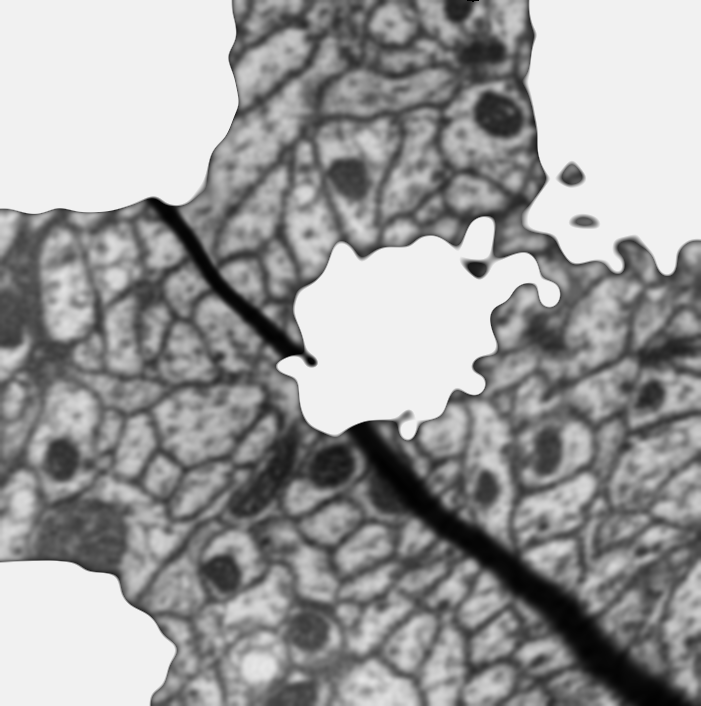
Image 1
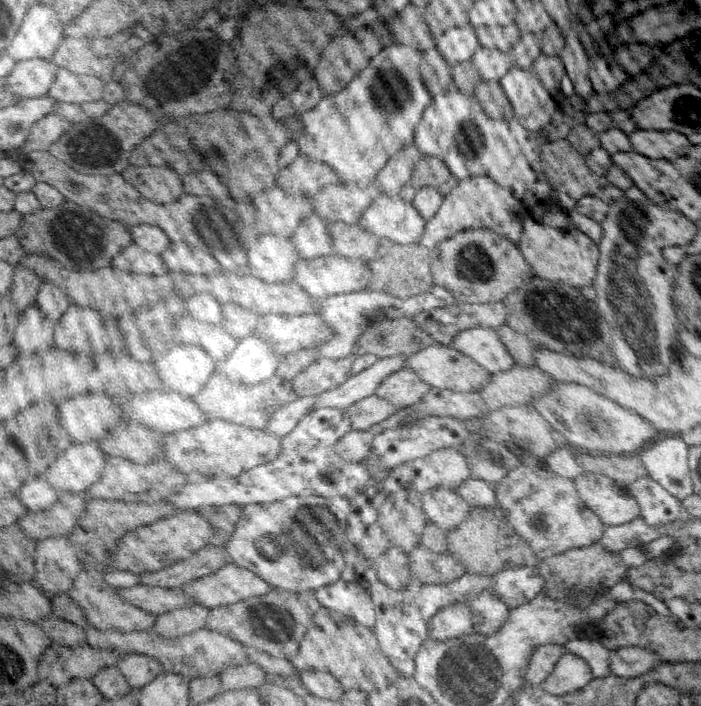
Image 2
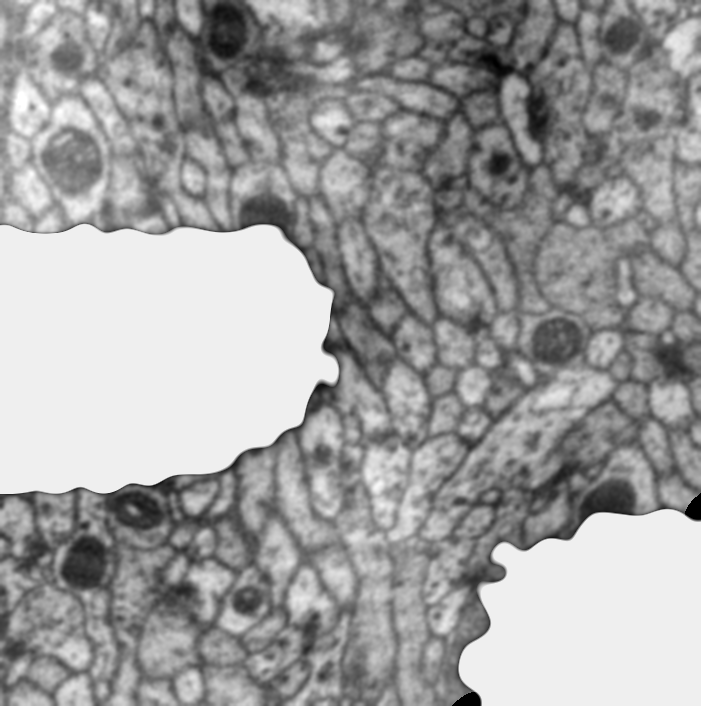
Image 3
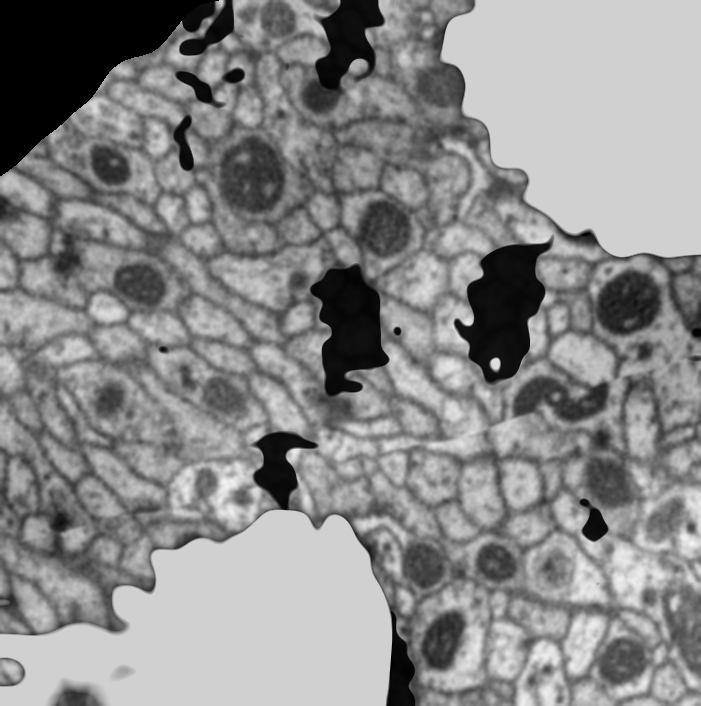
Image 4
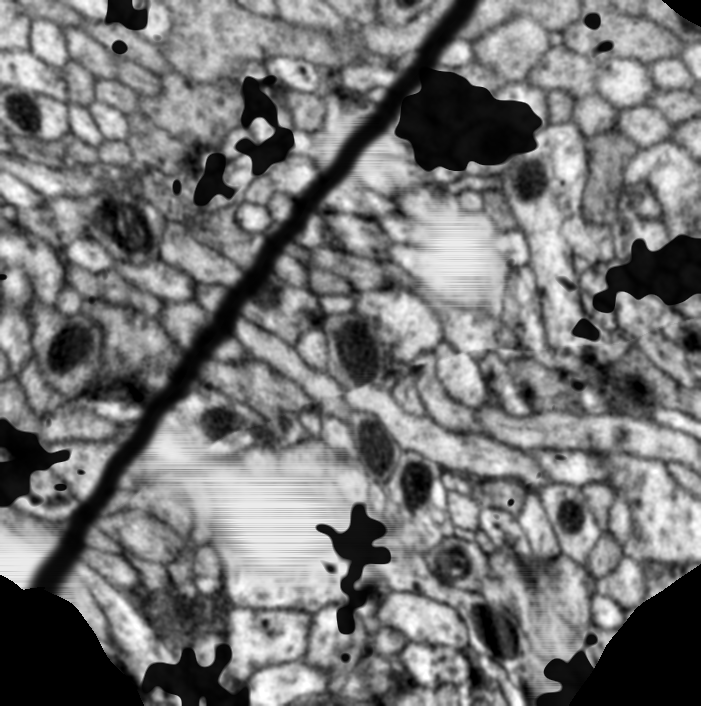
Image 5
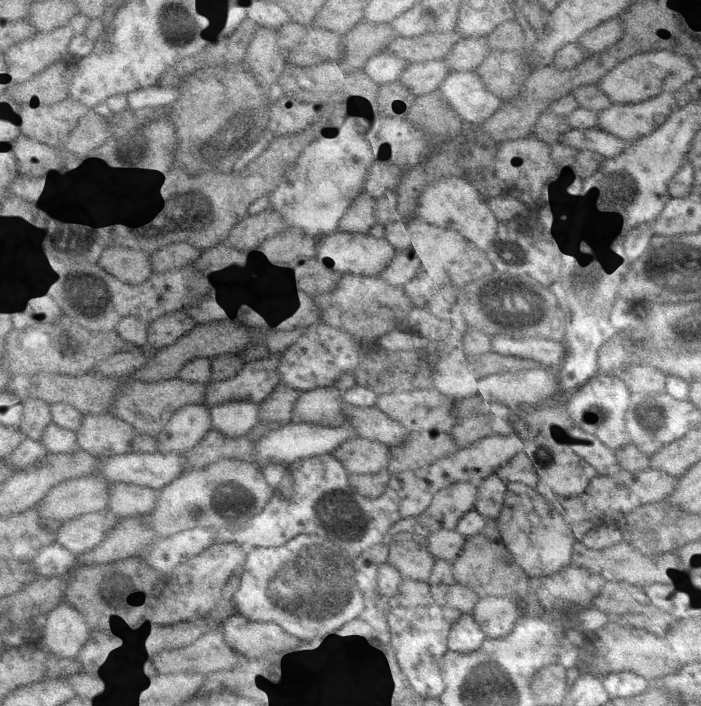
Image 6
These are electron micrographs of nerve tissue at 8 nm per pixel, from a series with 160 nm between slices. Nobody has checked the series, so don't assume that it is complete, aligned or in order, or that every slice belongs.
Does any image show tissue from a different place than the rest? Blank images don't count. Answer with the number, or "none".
1

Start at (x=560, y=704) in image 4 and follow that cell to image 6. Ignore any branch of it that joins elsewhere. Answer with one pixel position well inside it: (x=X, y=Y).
(x=605, y=460)

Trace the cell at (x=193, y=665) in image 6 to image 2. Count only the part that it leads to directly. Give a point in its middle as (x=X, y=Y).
(x=156, y=600)

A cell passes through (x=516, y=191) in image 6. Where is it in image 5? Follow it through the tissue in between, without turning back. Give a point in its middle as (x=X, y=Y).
(x=649, y=320)

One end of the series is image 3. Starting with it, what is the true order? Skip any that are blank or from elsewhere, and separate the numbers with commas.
3, 5, 4, 2, 6

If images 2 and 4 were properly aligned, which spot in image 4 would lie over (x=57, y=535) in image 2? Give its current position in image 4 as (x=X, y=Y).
(x=72, y=340)

